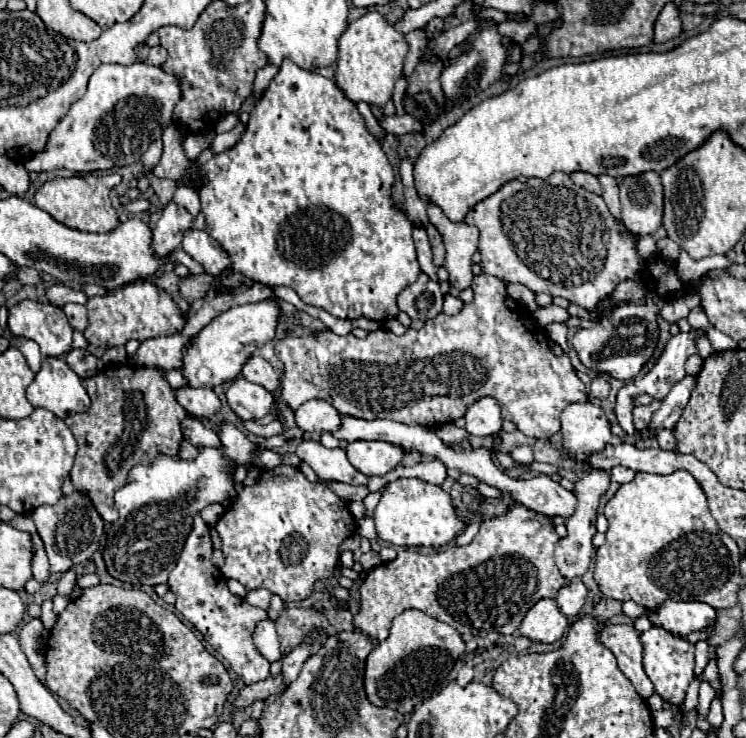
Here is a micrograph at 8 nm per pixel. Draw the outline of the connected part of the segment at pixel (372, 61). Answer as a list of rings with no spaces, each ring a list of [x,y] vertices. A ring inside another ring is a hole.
[[[369,11],[363,17],[351,21],[339,39],[339,61],[337,61],[337,85],[345,97],[353,103],[365,101],[369,105],[385,105],[395,89],[395,81],[403,73],[403,63],[409,45],[405,35],[395,31],[393,23],[383,13]]]

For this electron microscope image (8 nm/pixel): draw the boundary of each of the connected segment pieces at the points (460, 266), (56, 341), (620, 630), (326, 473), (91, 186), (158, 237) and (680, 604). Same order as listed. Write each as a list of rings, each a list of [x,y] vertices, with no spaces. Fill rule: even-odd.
[[[429,203],[427,205],[429,221],[437,227],[443,237],[447,255],[445,255],[445,269],[449,271],[449,283],[463,291],[465,289],[465,251],[477,251],[479,231],[467,223],[453,223],[445,217],[445,213]]]
[[[23,299],[17,305],[9,309],[9,319],[7,319],[7,329],[11,331],[13,337],[23,337],[31,339],[41,347],[41,353],[45,357],[63,357],[71,349],[71,335],[73,329],[67,323],[67,317],[61,307],[55,307],[51,303],[39,303],[31,299]]]
[[[607,623],[605,629],[599,633],[599,639],[603,645],[607,645],[613,651],[613,655],[617,657],[619,669],[629,677],[637,693],[643,699],[649,699],[653,695],[653,685],[641,665],[643,643],[639,643],[639,633],[631,625]]]
[[[303,441],[295,453],[323,481],[343,481],[349,485],[367,483],[367,477],[349,463],[343,449],[327,449],[319,441]]]
[[[117,173],[113,175],[105,175],[105,177],[69,177],[69,179],[61,179],[55,177],[47,183],[43,183],[35,195],[33,195],[33,203],[47,211],[55,221],[61,221],[63,225],[77,229],[77,231],[91,231],[91,233],[107,233],[113,227],[117,227],[119,219],[115,209],[111,207],[111,199],[109,199],[109,191],[121,181],[121,177]]]
[[[169,203],[163,209],[161,219],[153,229],[153,251],[163,257],[181,247],[181,239],[187,229],[195,227],[195,217],[181,205]]]
[[[667,599],[655,611],[649,611],[649,621],[663,627],[675,637],[685,637],[691,631],[701,631],[715,623],[715,609],[701,601],[671,601]]]

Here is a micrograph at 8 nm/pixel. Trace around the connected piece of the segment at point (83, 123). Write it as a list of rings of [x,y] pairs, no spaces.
[[[141,61],[135,65],[101,65],[89,79],[87,93],[73,103],[69,113],[59,121],[59,125],[49,135],[47,147],[33,157],[25,161],[25,169],[29,173],[41,173],[41,171],[55,171],[55,169],[71,169],[77,173],[85,171],[97,171],[97,169],[111,169],[115,165],[125,167],[133,165],[141,159],[141,155],[151,145],[153,139],[159,139],[163,133],[163,127],[167,123],[173,123],[173,107],[181,99],[179,83],[173,75],[167,75],[161,67],[149,67]]]

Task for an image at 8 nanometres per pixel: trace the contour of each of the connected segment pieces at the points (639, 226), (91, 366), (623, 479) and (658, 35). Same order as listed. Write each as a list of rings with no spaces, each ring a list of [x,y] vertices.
[[[655,171],[625,177],[621,183],[623,225],[633,235],[655,233],[663,219],[663,185]]]
[[[71,349],[67,355],[65,355],[65,361],[69,363],[69,367],[81,377],[91,377],[97,373],[97,357],[87,353],[87,351],[81,351],[81,349]]]
[[[613,467],[609,471],[611,475],[611,481],[617,481],[617,483],[629,483],[633,477],[635,477],[635,471],[627,469],[627,467]]]
[[[667,3],[663,11],[659,13],[655,21],[655,33],[653,33],[653,43],[667,43],[675,39],[681,33],[681,19],[679,11],[675,9],[673,3]]]

